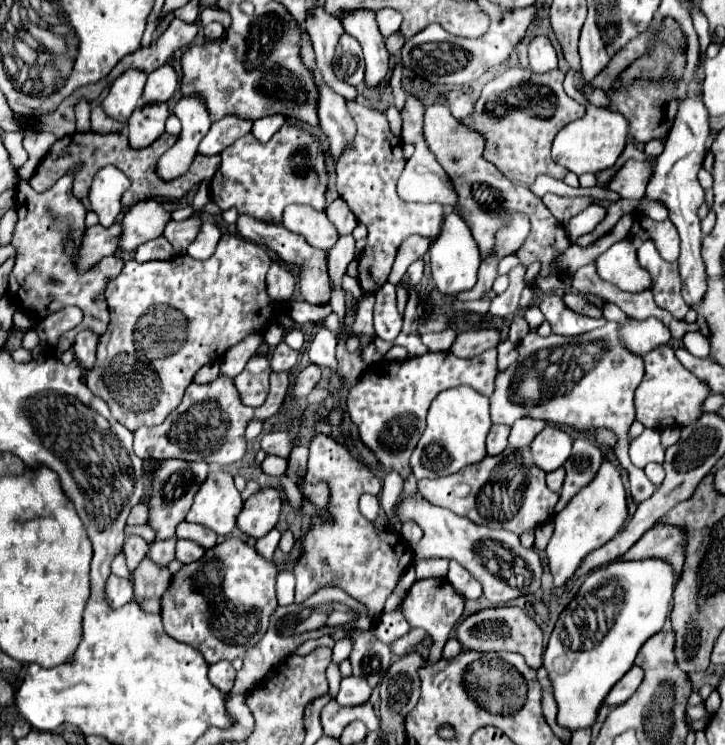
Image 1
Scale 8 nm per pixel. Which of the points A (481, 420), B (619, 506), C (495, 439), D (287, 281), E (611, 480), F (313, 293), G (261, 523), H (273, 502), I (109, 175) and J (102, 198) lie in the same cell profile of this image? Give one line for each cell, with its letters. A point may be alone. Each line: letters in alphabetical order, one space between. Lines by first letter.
A
B E
C
D
F
G H
I J

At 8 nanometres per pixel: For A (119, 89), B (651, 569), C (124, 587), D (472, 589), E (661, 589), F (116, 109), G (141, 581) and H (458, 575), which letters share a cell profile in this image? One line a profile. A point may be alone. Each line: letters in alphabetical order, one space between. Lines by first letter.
A F
B E
C
D H
G

